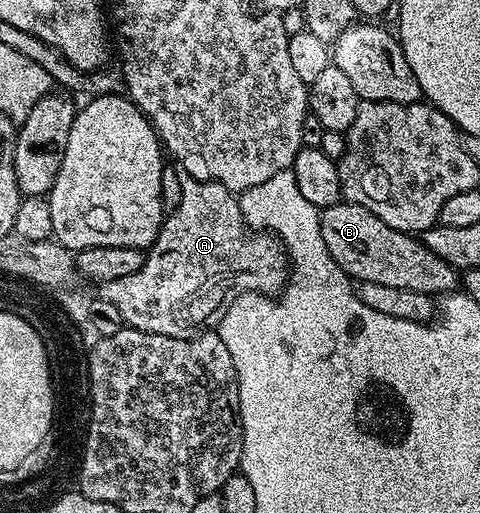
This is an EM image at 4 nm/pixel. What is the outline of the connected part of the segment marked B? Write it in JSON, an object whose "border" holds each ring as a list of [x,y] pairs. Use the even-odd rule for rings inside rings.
{"border":[[[343,201],[331,207],[321,208],[320,237],[324,237],[324,245],[328,245],[328,253],[332,253],[332,261],[336,261],[339,269],[346,272],[351,280],[376,285],[392,285],[395,289],[412,289],[412,293],[424,293],[435,297],[441,297],[445,291],[453,292],[455,290],[453,287],[459,286],[460,275],[454,266],[436,257],[432,249],[422,244],[421,238],[384,225],[384,221],[380,221],[376,213],[364,209],[364,205]]]}

